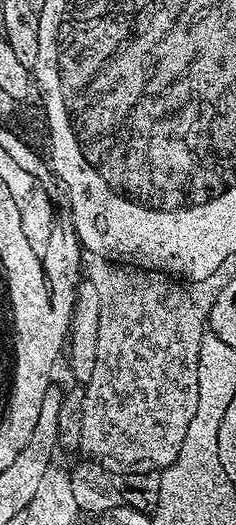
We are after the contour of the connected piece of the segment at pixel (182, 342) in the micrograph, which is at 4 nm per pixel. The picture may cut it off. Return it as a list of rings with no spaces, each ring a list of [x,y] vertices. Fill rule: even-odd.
[[[96,260],[93,261],[93,266],[86,270],[86,278],[94,284],[96,291],[99,295],[99,305],[101,312],[99,313],[99,331],[98,331],[98,350],[97,350],[97,364],[94,367],[94,376],[90,379],[88,383],[91,390],[88,391],[88,399],[84,408],[82,408],[82,440],[80,450],[83,451],[89,459],[92,460],[103,460],[108,464],[115,464],[120,468],[156,468],[152,466],[157,466],[157,468],[163,468],[174,464],[174,460],[178,456],[178,452],[182,452],[182,440],[186,440],[186,431],[190,429],[190,420],[194,420],[194,412],[198,408],[198,352],[202,348],[202,336],[206,333],[206,318],[196,307],[196,302],[183,290],[181,283],[179,281],[173,280],[167,274],[161,274],[159,270],[142,270],[134,266],[129,266],[127,264],[117,264],[114,262],[109,262],[107,260]]]

